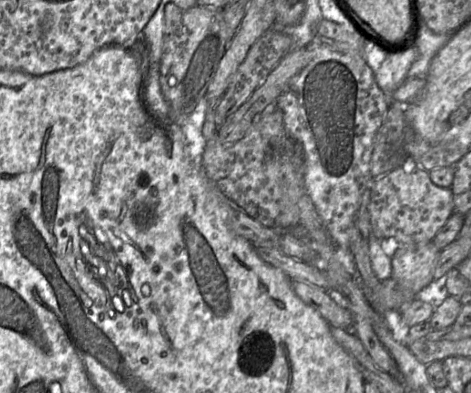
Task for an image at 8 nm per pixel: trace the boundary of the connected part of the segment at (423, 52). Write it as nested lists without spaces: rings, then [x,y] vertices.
[[[422,22],[416,45],[417,57],[412,63],[407,77],[425,77],[431,60],[448,42],[451,35],[452,33],[435,33]]]

